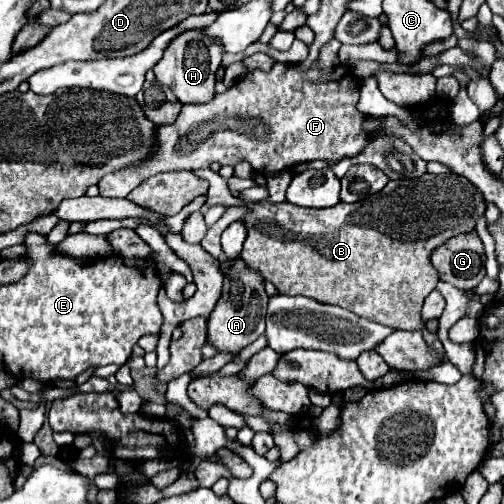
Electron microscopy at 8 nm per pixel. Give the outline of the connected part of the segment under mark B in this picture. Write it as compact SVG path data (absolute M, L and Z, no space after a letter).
M425 174L411 180L391 180L375 196L367 196L359 202L339 202L331 208L301 208L289 202L281 204L251 204L253 212L245 216L247 238L243 244L241 258L263 272L265 280L275 284L281 294L303 294L325 304L337 304L349 312L371 322L399 328L399 330L421 330L429 348L445 356L443 344L437 334L429 334L421 324L421 306L431 290L435 290L439 276L429 256L433 250L443 246L449 238L469 234L475 230L479 218L485 216L487 202L477 186L467 178L447 174Z

